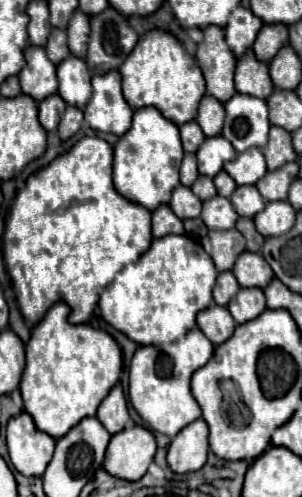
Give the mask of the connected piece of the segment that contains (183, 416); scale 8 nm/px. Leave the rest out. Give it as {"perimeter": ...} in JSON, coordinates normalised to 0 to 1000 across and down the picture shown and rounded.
{"perimeter":[[[656,658],[629,662],[623,682],[589,686],[583,694],[470,694],[450,702],[437,730],[427,732],[424,799],[444,823],[503,863],[576,879],[603,859],[669,835],[669,823],[629,787],[629,759],[649,742],[695,726],[702,710],[709,694]]]}

